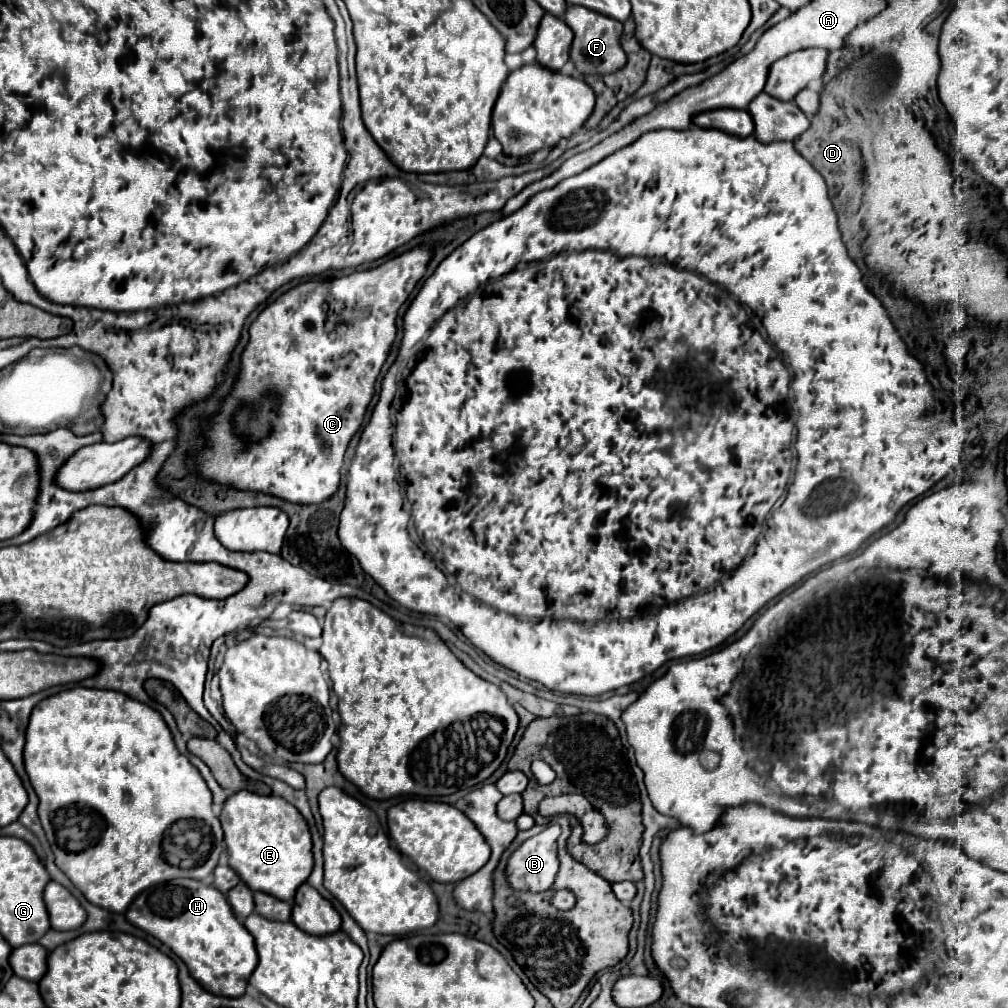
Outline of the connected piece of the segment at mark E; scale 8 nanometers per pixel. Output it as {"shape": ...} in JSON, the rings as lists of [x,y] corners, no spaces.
{"shape":[[[249,791],[233,793],[221,811],[229,865],[253,891],[275,895],[281,901],[293,901],[297,889],[313,871],[313,841],[303,815],[285,799],[255,795]]]}

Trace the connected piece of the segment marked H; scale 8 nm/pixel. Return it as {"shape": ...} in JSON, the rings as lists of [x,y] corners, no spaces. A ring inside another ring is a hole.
{"shape":[[[173,879],[167,883],[159,883],[139,895],[125,913],[127,921],[133,923],[135,927],[143,929],[145,933],[157,937],[161,943],[171,947],[189,967],[189,973],[205,991],[213,995],[236,998],[241,997],[249,985],[249,977],[255,971],[259,963],[259,955],[255,951],[255,941],[253,935],[243,927],[243,923],[237,921],[233,915],[227,897],[217,891],[213,885],[203,885],[201,881],[195,879]]]}

